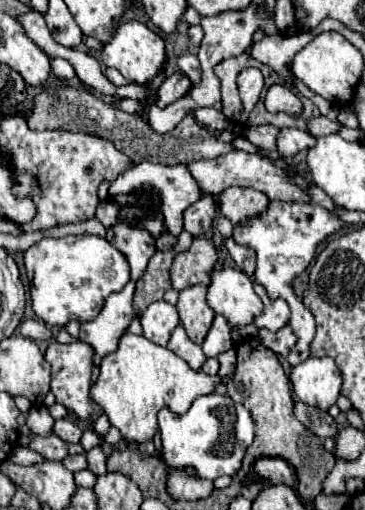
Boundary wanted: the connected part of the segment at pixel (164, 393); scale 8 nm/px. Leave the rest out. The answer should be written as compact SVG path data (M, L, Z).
M129 332L119 338L117 350L107 354L99 368L101 374L95 386L91 386L91 398L103 408L109 422L119 428L127 442L151 440L157 430L157 412L163 406L175 410L177 414L185 414L195 398L211 394L221 382L219 376L195 372L171 350Z

